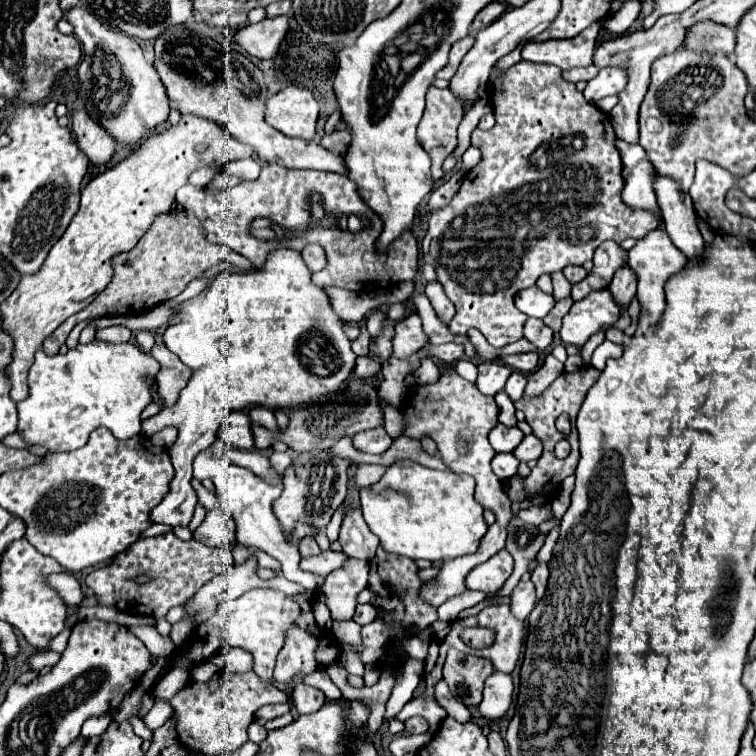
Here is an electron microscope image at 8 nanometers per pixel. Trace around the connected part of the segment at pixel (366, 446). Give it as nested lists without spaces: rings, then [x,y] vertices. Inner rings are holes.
[[[376,428],[376,430],[366,430],[352,436],[352,444],[356,450],[366,454],[384,454],[390,448],[392,438],[386,434],[384,428]]]

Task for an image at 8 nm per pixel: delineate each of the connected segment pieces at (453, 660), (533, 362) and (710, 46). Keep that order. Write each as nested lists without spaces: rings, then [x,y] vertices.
[[[450,649],[444,663],[444,680],[448,682],[452,694],[460,698],[466,706],[478,706],[482,700],[484,680],[492,674],[488,662]]]
[[[526,352],[526,354],[502,356],[504,364],[508,364],[510,368],[514,368],[514,370],[518,370],[518,372],[524,372],[524,374],[536,370],[536,366],[538,366],[538,358],[540,358],[538,352]]]
[[[702,22],[700,26],[696,26],[696,30],[690,30],[688,38],[682,44],[682,48],[692,50],[708,50],[708,52],[722,50],[728,56],[734,52],[734,46],[736,46],[734,28],[728,30],[726,26],[712,26],[712,22]]]

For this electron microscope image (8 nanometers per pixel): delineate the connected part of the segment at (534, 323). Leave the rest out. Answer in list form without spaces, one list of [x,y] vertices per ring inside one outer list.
[[[528,318],[524,326],[524,336],[528,342],[532,342],[538,350],[546,350],[552,342],[552,330],[538,318]]]

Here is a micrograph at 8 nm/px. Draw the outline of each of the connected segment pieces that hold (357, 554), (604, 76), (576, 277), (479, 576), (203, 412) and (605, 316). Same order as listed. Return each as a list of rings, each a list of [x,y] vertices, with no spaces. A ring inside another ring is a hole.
[[[346,506],[342,528],[340,528],[340,544],[344,548],[346,556],[370,560],[372,554],[376,554],[378,538],[370,532],[368,524],[362,518],[362,510],[354,506]]]
[[[600,70],[596,78],[592,78],[588,84],[586,84],[586,90],[584,90],[584,98],[590,102],[590,104],[596,104],[600,98],[604,96],[610,96],[610,94],[620,94],[620,90],[624,90],[624,70]]]
[[[566,266],[564,270],[564,276],[572,282],[572,284],[576,284],[576,282],[580,282],[580,280],[584,280],[584,276],[586,276],[586,270],[584,270],[584,266]]]
[[[502,550],[500,554],[492,556],[488,562],[476,566],[468,574],[466,586],[468,590],[480,590],[484,594],[496,592],[502,588],[502,584],[512,574],[512,570],[514,570],[514,560],[508,554],[508,550]]]
[[[272,250],[266,256],[262,268],[252,272],[224,272],[216,276],[204,296],[192,298],[190,302],[195,307],[189,311],[189,301],[185,301],[180,308],[178,316],[182,315],[182,318],[178,322],[188,322],[192,326],[192,332],[200,340],[200,346],[212,350],[214,360],[210,358],[210,362],[202,366],[204,368],[194,370],[188,386],[180,392],[180,402],[176,402],[176,406],[166,408],[158,416],[142,422],[144,436],[152,436],[164,426],[178,428],[178,440],[170,448],[176,476],[172,480],[168,496],[150,514],[150,520],[154,524],[168,524],[172,528],[188,526],[188,522],[192,520],[192,512],[198,502],[196,492],[190,486],[192,460],[200,450],[204,450],[204,446],[210,446],[216,440],[220,422],[224,422],[224,418],[232,410],[248,410],[252,406],[268,406],[274,410],[296,408],[330,392],[336,392],[350,378],[356,366],[356,354],[350,348],[352,342],[342,330],[344,320],[330,306],[328,294],[312,284],[312,272],[304,264],[304,258],[298,250]]]
[[[608,288],[592,290],[586,298],[574,302],[570,312],[562,320],[560,338],[564,344],[574,344],[578,348],[598,330],[614,324],[620,318],[620,308],[614,302]]]

